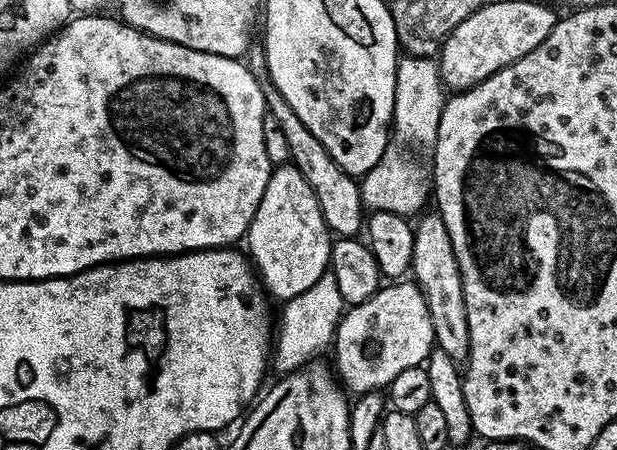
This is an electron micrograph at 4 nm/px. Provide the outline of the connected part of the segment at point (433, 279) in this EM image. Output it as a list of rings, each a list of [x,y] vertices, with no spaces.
[[[437,213],[424,214],[415,227],[415,244],[411,271],[414,282],[423,291],[433,323],[434,337],[438,350],[443,351],[455,362],[464,362],[469,351],[468,313],[465,310],[465,297],[461,289],[461,273],[445,221]]]

